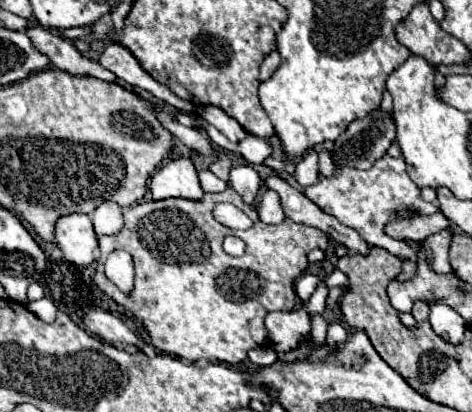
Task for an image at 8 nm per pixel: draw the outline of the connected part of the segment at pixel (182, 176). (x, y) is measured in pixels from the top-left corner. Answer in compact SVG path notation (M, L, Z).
M179 158L165 164L151 178L151 194L153 200L165 198L187 198L187 200L203 200L203 188L193 166L193 160Z

